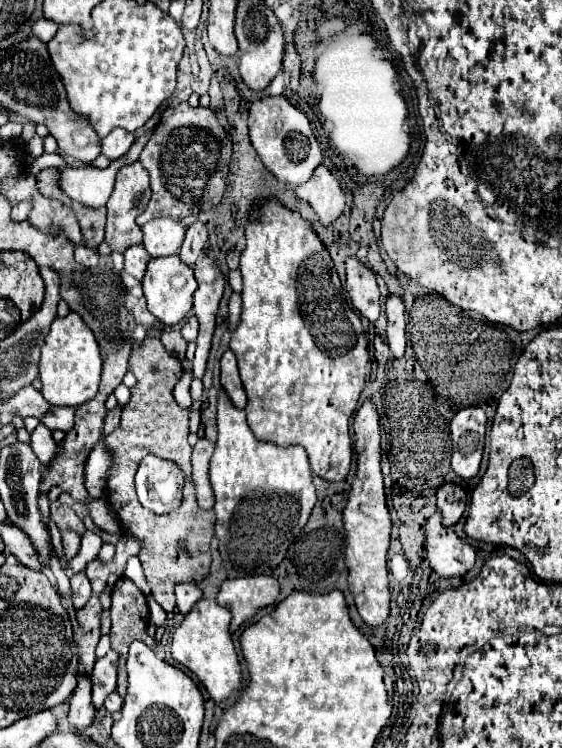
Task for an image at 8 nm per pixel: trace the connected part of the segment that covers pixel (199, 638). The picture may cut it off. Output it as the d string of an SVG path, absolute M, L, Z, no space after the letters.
M213 596L201 598L193 606L193 612L189 612L183 618L171 642L173 660L185 666L189 672L193 672L199 678L199 682L205 684L207 692L215 702L221 702L229 698L233 692L241 690L241 666L231 642L229 622L231 622L231 612L221 608Z

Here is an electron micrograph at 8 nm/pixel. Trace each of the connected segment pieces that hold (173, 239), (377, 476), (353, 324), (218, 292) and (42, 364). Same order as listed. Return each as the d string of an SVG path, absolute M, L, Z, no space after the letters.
M157 218L143 226L143 246L153 256L173 256L183 244L185 228L173 218Z
M371 400L363 402L353 418L355 450L357 450L357 474L349 490L347 506L343 508L345 528L345 564L347 564L347 586L355 598L359 616L369 626L379 626L389 618L389 572L387 572L387 548L391 534L391 518L385 504L383 476L381 476L381 434L379 416Z
M269 198L263 202L255 202L253 204L259 212L259 216L249 214L249 224L245 228L245 238L247 238L247 246L241 252L241 274L243 274L243 314L241 314L241 322L237 326L237 332L233 332L231 336L231 350L237 356L239 362L239 374L247 392L247 422L253 430L255 436L259 436L259 440L271 440L277 446L289 446L289 444L301 444L307 450L309 456L309 464L311 470L325 478L325 480L343 480L351 468L351 438L349 438L349 420L357 410L357 402L365 384L365 376L367 376L367 364L369 364L369 342L365 336L365 330L361 326L359 316L351 310L351 306L345 300L337 270L333 266L333 260L325 248L325 244L321 242L321 238L317 236L317 232L313 230L311 222L307 222L299 212L285 208L281 202L277 202L277 198Z
M203 258L201 262L197 262L193 270L195 270L195 280L199 282L199 288L193 296L193 310L195 310L195 316L199 318L199 336L197 336L197 350L195 350L195 360L193 360L193 376L203 378L205 362L211 348L211 336L215 330L217 306L225 288L225 278L219 266L211 258Z
M71 312L65 318L51 322L49 334L43 340L39 356L39 378L43 382L43 396L51 406L79 406L97 394L101 376L101 356L91 328Z

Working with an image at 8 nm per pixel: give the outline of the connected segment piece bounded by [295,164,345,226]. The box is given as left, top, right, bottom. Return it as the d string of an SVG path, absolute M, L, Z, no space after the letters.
M319 164L313 176L305 184L299 184L295 192L301 200L309 202L315 208L321 224L325 226L329 226L343 212L345 192L341 190L327 164Z

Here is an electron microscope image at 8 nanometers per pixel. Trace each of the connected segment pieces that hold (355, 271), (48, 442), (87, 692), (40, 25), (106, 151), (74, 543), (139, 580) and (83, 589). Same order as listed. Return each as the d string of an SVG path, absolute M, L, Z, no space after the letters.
M347 258L347 292L353 306L369 322L379 318L379 288L373 270L369 270L357 258Z
M39 424L33 434L31 434L31 446L33 452L37 454L37 458L41 460L41 464L49 466L49 462L55 456L55 440L51 436L51 430L45 424Z
M79 670L77 672L77 688L73 690L73 696L69 698L69 724L73 730L83 732L87 726L91 726L93 716L95 716L95 708L91 704L91 678Z
M39 18L33 24L33 36L37 36L43 42L49 42L55 36L55 32L57 32L57 24L47 18Z
M123 128L113 130L107 138L101 140L101 154L107 156L109 160L119 160L121 156L125 156L133 144L135 134L125 132Z
M67 530L67 532L63 532L61 540L63 540L63 552L65 552L65 558L71 560L71 558L79 552L81 538L79 538L75 532L69 532L69 530Z
M133 556L133 558L129 558L129 562L127 562L127 570L125 570L125 578L129 578L145 596L149 596L151 592L149 592L149 586L147 586L147 582L145 582L145 576L143 576L143 570L141 570L141 562L139 562L139 558L137 556Z
M79 572L75 576L71 576L71 600L73 600L73 608L79 610L87 604L91 596L91 584L89 578L85 576L85 572Z

